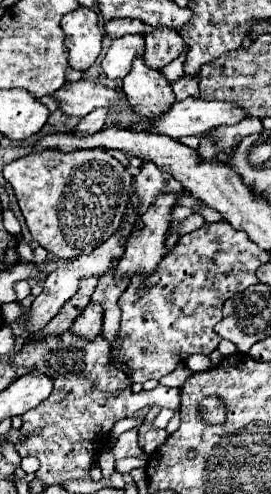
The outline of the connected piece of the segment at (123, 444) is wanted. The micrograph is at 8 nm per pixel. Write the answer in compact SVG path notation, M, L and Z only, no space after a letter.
M132 428L132 430L124 432L124 434L120 434L118 440L116 440L116 446L112 450L112 454L114 454L116 460L118 458L126 458L126 456L138 456L138 458L142 458L144 452L138 446L138 428Z

